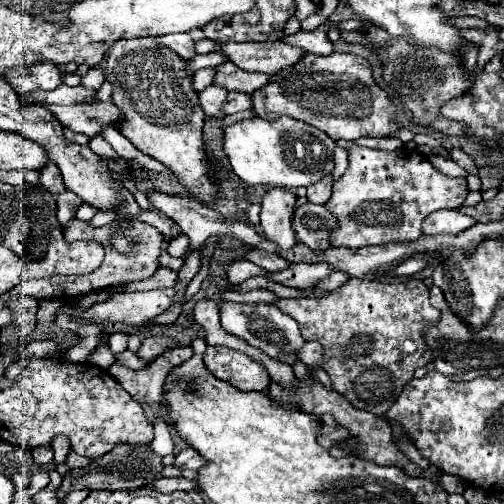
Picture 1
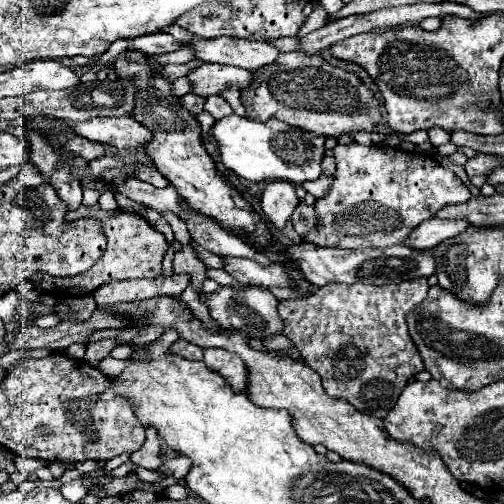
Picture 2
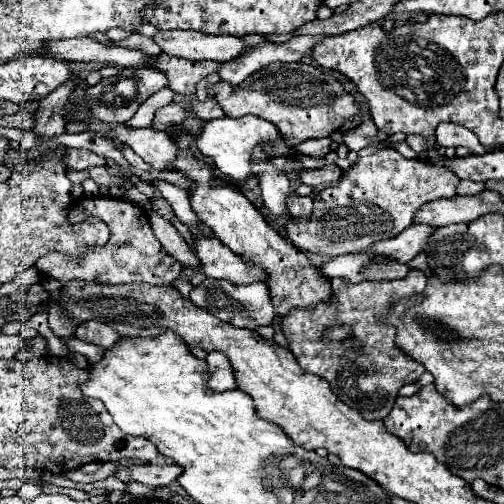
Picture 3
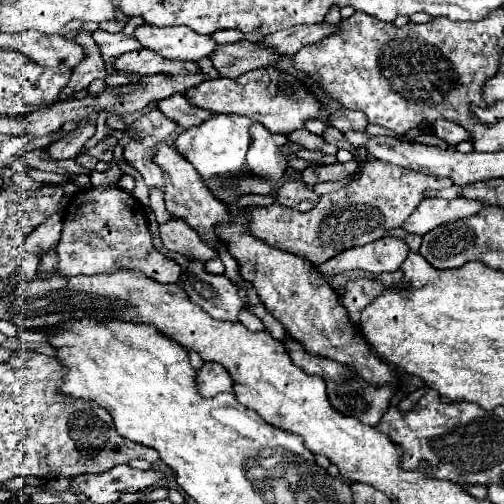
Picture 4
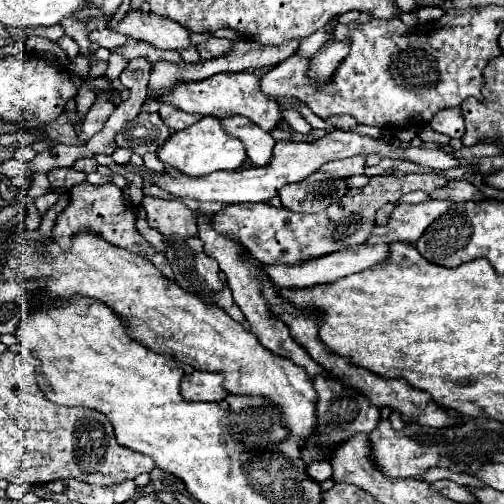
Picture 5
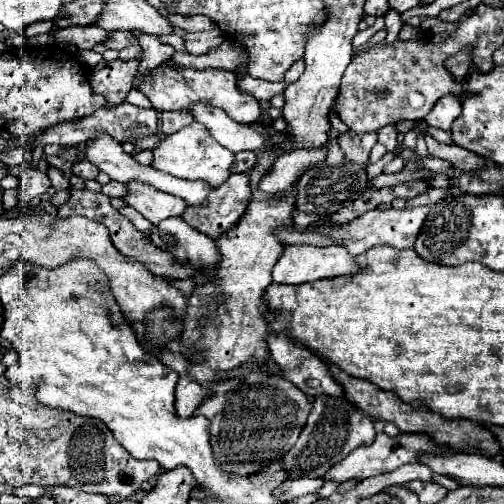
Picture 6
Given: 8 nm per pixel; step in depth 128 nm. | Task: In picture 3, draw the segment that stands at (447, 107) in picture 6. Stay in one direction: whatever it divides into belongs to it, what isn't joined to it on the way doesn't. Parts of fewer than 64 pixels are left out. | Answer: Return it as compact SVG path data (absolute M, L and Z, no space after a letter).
M440 124L436 128L436 142L444 148L464 146L472 154L486 154L488 152L488 148L484 148L468 128L462 128L462 126L456 126L456 124Z

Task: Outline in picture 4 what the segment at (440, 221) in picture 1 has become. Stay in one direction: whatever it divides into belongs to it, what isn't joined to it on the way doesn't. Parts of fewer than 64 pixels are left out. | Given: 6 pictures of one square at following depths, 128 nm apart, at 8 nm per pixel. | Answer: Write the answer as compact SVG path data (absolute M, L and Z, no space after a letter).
M380 238L372 244L350 248L348 252L340 252L332 260L320 264L316 270L320 274L326 272L326 276L330 278L348 270L364 270L372 274L394 272L406 260L408 252L410 250L406 242L398 238Z

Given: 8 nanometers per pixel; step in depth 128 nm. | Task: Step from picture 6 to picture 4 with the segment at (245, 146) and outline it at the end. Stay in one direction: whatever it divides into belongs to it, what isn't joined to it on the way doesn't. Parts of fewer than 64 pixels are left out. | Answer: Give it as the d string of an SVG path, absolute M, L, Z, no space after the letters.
M252 124L250 128L252 144L246 156L246 162L254 174L266 176L274 188L282 184L284 178L284 168L286 168L286 158L278 152L288 138L282 134L272 134L268 132L262 124Z

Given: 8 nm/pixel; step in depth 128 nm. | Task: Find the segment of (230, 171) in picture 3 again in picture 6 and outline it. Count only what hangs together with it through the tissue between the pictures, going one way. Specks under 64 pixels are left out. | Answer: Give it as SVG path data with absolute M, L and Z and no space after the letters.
M198 122L182 128L176 134L166 136L152 152L154 152L152 168L172 174L182 180L204 180L206 184L212 184L212 188L220 186L230 176L230 166L234 162L234 154L230 150L226 150L224 146L220 146L208 134L208 130Z

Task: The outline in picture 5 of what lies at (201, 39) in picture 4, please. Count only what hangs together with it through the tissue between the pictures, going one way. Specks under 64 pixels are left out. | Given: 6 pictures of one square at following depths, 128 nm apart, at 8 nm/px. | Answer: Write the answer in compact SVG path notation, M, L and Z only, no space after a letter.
M130 8L112 30L118 30L120 34L132 36L136 40L150 42L156 48L180 50L192 46L184 26L176 24L174 20L162 20L162 16L152 16L150 12L142 12L140 8Z

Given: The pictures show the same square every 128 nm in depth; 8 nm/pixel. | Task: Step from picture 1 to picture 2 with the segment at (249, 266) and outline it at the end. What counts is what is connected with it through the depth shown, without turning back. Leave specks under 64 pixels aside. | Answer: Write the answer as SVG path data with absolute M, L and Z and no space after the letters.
M193 239L190 240L190 245L197 253L200 260L206 265L207 268L220 269L223 268L224 263L221 257L214 255L196 244Z

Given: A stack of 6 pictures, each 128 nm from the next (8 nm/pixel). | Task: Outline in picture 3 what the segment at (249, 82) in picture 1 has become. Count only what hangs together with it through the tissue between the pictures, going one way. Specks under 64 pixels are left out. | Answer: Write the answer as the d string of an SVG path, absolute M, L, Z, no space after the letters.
M166 54L150 56L146 62L148 68L160 68L168 76L168 88L182 94L182 96L192 96L196 92L196 82L212 72L220 70L218 62L192 62L184 58L170 58Z

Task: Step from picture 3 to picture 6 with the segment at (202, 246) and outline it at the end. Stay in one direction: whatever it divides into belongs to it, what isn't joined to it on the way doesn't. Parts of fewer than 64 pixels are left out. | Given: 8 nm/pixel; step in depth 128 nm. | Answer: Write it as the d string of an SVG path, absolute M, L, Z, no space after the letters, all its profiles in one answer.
M132 180L126 184L126 188L128 192L124 196L124 202L134 210L138 210L152 224L158 224L170 216L180 216L186 208L186 204L180 198L164 194L158 188L150 188L148 184Z

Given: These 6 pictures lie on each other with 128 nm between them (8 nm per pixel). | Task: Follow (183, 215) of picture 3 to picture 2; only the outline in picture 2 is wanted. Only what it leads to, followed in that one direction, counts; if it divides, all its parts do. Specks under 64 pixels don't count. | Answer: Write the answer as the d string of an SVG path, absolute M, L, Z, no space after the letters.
M188 212L188 216L184 216L184 222L188 224L190 236L200 246L210 250L212 254L218 254L218 256L242 256L242 258L256 260L260 264L270 264L270 260L266 260L260 252L252 252L252 246L244 244L238 236L232 236L226 230L220 230L216 222L210 222L202 214Z

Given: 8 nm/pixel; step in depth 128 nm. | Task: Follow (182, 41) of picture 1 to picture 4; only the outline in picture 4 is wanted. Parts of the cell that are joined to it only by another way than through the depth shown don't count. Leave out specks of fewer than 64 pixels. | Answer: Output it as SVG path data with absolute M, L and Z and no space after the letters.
M96 30L92 36L94 36L94 42L100 46L104 60L108 60L108 62L112 62L114 58L118 58L118 56L122 56L126 52L142 48L136 38L120 34L120 32L110 34L110 32L104 32L104 30Z

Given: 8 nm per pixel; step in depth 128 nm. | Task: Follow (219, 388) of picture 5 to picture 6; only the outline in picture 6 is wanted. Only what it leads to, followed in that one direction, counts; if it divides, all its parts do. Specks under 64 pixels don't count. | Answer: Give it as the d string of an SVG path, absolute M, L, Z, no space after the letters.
M182 376L176 384L176 412L180 418L192 416L192 412L200 406L200 402L206 398L206 390L190 380L188 376Z

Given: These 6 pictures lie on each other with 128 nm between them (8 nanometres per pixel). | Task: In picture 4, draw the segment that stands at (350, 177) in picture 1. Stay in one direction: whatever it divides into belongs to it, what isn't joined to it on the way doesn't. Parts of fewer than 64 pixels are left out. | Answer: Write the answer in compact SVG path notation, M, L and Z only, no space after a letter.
M372 160L366 162L366 166L362 168L360 180L350 182L338 192L324 194L310 212L296 212L280 204L244 208L240 212L246 216L252 236L284 252L300 254L300 258L308 260L314 266L320 266L338 252L370 244L382 238L384 232L388 232L390 228L400 228L402 222L424 198L426 190L450 188L452 184L454 182L448 178L428 176L410 168L400 168L382 160Z

